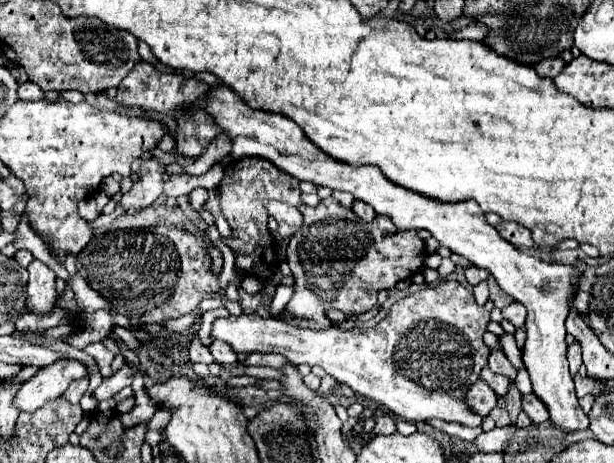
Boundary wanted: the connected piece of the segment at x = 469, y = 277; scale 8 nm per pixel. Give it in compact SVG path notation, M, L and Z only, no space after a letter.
M468 267L466 269L466 281L470 285L478 285L480 281L486 281L490 273L486 273L486 269L480 269L480 267Z

